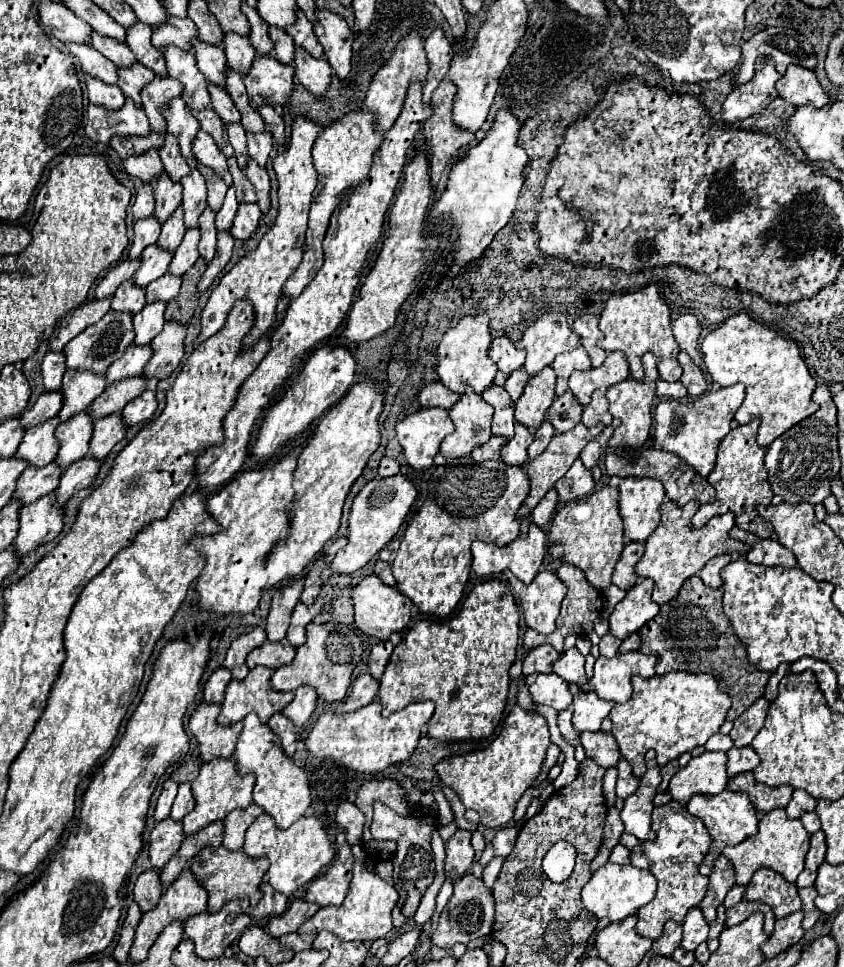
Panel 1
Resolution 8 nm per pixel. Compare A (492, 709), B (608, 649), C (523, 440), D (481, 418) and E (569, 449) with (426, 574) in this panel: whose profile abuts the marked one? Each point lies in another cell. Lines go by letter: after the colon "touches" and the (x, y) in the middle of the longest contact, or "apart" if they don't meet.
A: touches (444, 618)
B: apart
C: touches (510, 464)
D: touches (458, 457)
E: touches (525, 497)

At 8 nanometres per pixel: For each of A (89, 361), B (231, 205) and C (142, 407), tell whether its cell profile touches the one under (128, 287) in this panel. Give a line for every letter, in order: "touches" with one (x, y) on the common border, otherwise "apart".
A: touches (122, 311)
B: apart
C: apart

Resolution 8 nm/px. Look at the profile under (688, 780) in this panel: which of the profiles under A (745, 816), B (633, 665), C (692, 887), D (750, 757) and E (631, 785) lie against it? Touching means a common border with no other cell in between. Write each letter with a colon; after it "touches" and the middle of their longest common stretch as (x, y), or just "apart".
A: touches (705, 794)
B: apart
C: touches (679, 803)
D: touches (726, 765)
E: apart

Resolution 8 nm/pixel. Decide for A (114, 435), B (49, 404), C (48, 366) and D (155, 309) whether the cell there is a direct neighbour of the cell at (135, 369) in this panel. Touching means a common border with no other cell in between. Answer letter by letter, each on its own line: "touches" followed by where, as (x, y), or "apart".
A: apart
B: apart
C: apart
D: touches (141, 344)

